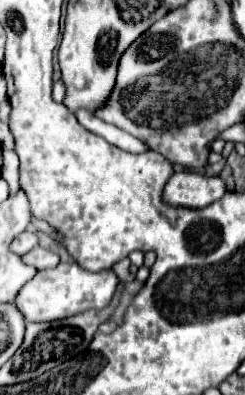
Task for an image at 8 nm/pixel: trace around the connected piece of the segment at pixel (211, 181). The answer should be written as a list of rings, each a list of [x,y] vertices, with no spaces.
[[[176,172],[166,182],[162,202],[176,208],[206,208],[226,194],[226,184],[220,176],[206,176],[202,172]]]

